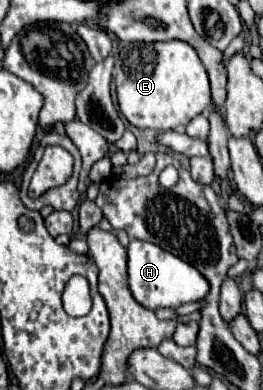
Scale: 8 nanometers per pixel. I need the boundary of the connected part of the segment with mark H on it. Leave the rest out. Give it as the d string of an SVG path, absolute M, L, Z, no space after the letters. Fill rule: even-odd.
M133 239L127 247L127 255L129 255L129 289L135 301L151 311L163 307L177 309L179 305L203 299L209 293L209 281L205 281L205 277L201 277L201 273L193 269L193 265L181 261L179 257L171 255L169 251L163 251L161 247L149 241Z

